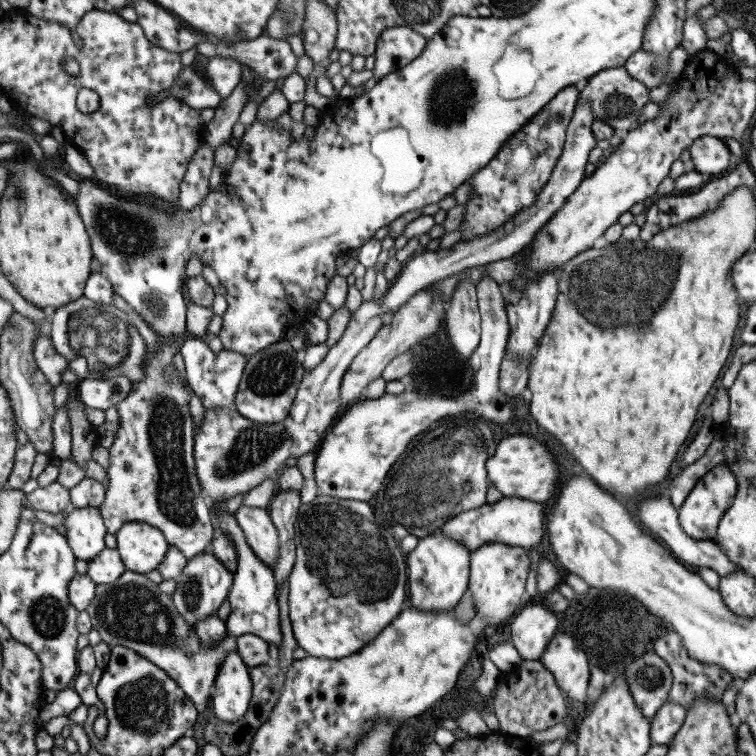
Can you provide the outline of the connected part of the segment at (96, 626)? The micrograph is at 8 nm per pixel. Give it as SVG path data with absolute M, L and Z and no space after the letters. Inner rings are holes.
M125 569L115 580L107 584L96 584L94 586L93 598L84 610L87 612L91 628L99 634L101 642L105 642L109 647L119 645L129 648L139 656L143 656L167 674L178 688L191 700L196 712L201 713L206 708L208 698L212 693L209 689L213 687L215 676L219 672L222 660L227 653L235 651L235 636L226 634L222 640L216 644L201 646L200 640L191 626L184 623L182 616L178 615L172 597L161 593L157 584L145 578L145 575L137 574Z

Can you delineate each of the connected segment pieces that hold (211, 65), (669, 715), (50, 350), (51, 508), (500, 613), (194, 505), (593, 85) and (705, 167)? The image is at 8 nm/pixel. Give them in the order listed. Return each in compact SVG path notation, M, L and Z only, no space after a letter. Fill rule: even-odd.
M212 56L205 62L204 68L210 85L219 93L222 101L240 81L241 65L222 56Z
M665 703L653 717L649 719L649 740L654 745L669 745L681 724L685 710L675 703Z
M37 336L35 341L37 342L35 342L32 347L34 363L46 376L51 386L59 385L62 382L60 374L66 369L67 360L56 353L49 338Z
M57 481L48 484L45 488L37 487L33 492L25 494L25 507L51 512L51 514L57 514L65 509L69 510L71 504L68 489Z
M485 543L469 555L469 566L468 590L471 591L475 614L481 614L488 625L501 622L524 604L525 578L529 571L526 549Z
M163 342L149 351L144 378L132 382L127 396L114 406L119 428L108 448L108 485L98 509L107 534L115 534L123 524L145 523L158 528L188 561L208 550L216 529L195 478L194 427L185 401L187 390L174 375L163 373L163 367L171 364L171 356L178 352L177 344Z
M623 67L608 68L590 76L579 85L577 103L589 103L592 115L597 120L608 124L615 132L624 133L629 129L644 124L641 109L649 101L649 89L638 80L631 78Z
M699 136L689 146L688 153L693 171L711 178L729 166L731 156L722 139L713 136Z

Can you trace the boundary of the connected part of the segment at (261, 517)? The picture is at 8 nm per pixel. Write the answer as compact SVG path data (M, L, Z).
M239 505L233 515L246 543L270 569L278 553L277 531L266 508Z

